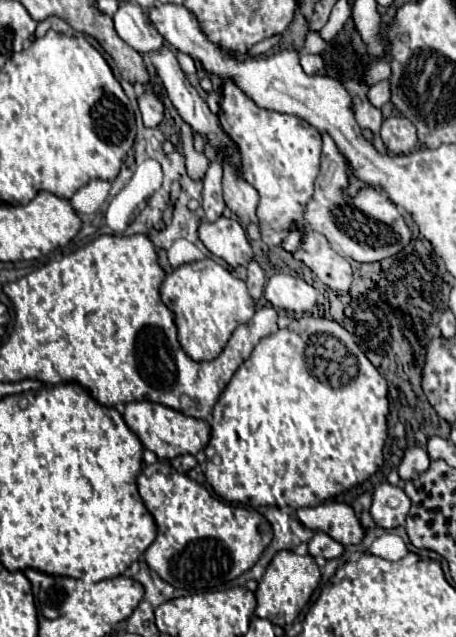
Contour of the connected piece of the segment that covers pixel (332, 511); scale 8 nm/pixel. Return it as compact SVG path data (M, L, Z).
M332 501L310 509L298 509L296 513L304 527L312 531L324 531L342 545L360 545L366 535L360 519L348 503Z

